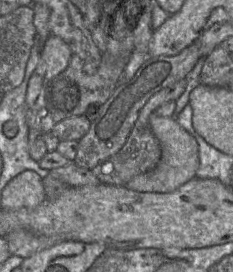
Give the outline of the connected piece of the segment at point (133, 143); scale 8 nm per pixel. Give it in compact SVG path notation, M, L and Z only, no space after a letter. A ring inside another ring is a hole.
M184 78L174 85L160 90L148 100L142 108L124 146L116 154L91 169L101 183L126 185L136 176L148 172L158 166L162 158L162 146L159 138L152 130L150 116L153 113L156 113L157 109L164 103L171 100L176 101L183 94L185 88L186 81Z

